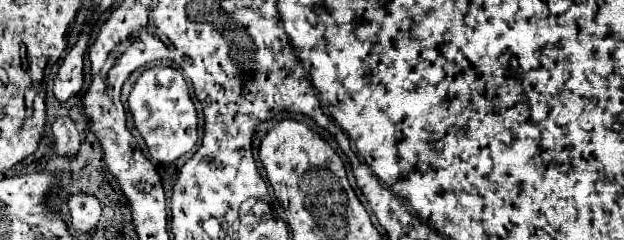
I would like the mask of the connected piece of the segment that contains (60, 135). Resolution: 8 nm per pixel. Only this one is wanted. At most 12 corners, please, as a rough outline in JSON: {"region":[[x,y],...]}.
{"region":[[60,117],[52,125],[54,149],[76,155],[80,133],[72,117]]}

